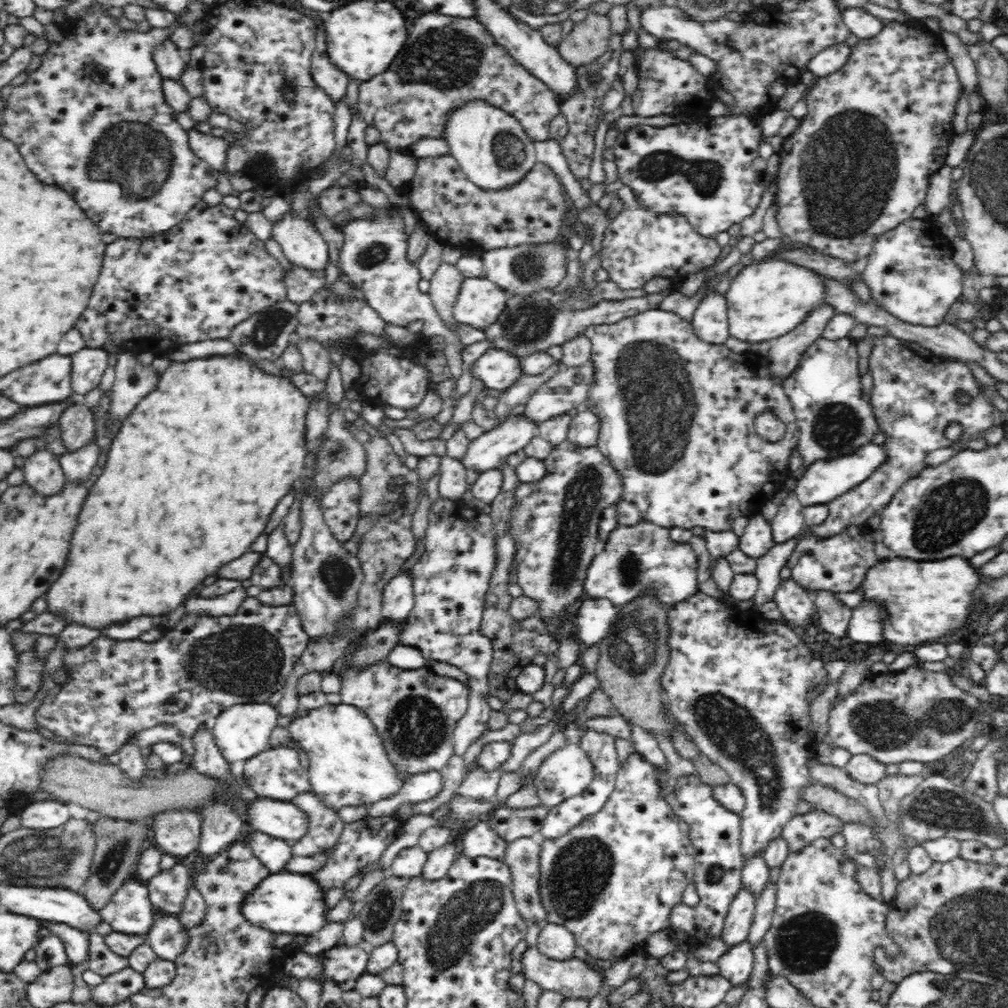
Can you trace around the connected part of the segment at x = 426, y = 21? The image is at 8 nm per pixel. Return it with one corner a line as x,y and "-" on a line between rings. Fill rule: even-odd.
424,11
418,20
414,20
406,48
398,52
398,58
385,72
361,82
352,115
367,125
377,124
382,142
387,147
396,147
403,152
422,137
440,138
444,116
467,98
478,97
490,98
494,105
500,105
502,109
514,114
532,141
547,140
550,121
561,113
560,96
554,93
550,85
530,73
529,69
523,68
502,45
496,43
486,27
474,16
446,16
-
424,36
436,36
434,40
438,42
424,46

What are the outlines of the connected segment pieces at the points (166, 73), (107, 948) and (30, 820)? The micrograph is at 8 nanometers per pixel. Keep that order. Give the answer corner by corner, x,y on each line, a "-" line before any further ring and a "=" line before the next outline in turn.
170,33
158,40
154,48
150,48
152,61
161,77
180,79
185,68
184,60
180,57
181,48
171,39
=
88,931
88,950
86,950
86,963
88,969
96,972
98,976
108,976
120,968
129,964
129,957
118,954
110,944
106,942
105,936
96,931
=
56,798
31,801
21,813
22,828
31,833
63,826
69,818
67,803

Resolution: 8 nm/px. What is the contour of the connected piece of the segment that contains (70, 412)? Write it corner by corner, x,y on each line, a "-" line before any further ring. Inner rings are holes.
83,402
67,408
56,426
64,452
74,452
94,442
93,412

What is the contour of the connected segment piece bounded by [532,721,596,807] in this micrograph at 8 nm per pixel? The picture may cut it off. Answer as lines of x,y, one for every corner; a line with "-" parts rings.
570,721
565,723
561,729
564,730
564,734
568,738
568,744
550,754
539,766
535,778
532,780
538,787
541,802
550,807
565,799
574,798
575,795
579,795
582,791
586,790
593,781
596,769
592,759
580,746
581,737
587,731
587,726
580,726
574,721

